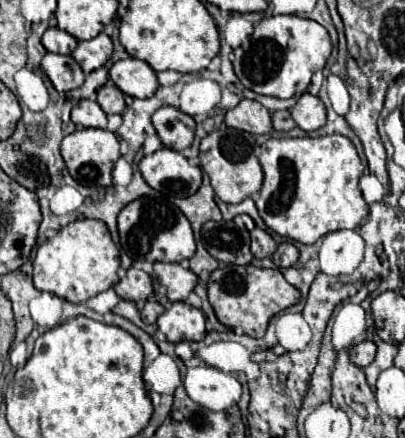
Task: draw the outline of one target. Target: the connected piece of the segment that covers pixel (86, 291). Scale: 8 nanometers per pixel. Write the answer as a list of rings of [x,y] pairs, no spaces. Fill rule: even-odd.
[[[75,219],[61,227],[55,237],[39,245],[33,261],[33,283],[39,291],[55,293],[71,303],[85,303],[119,281],[119,263],[119,249],[115,247],[105,223],[95,219]]]

